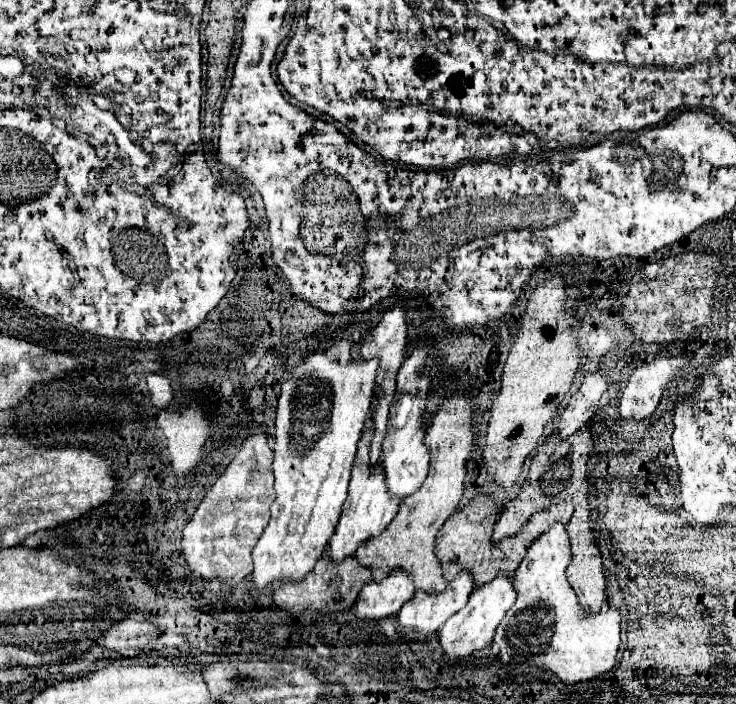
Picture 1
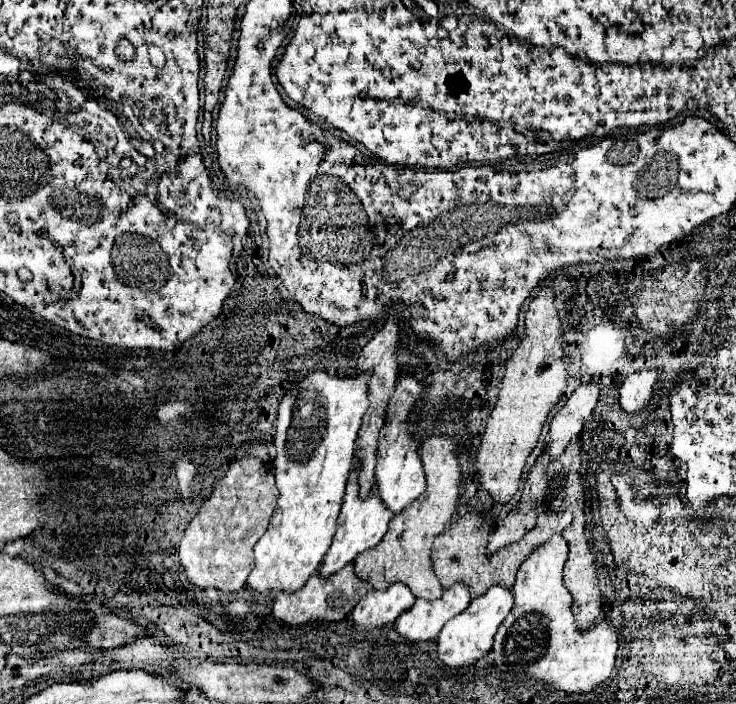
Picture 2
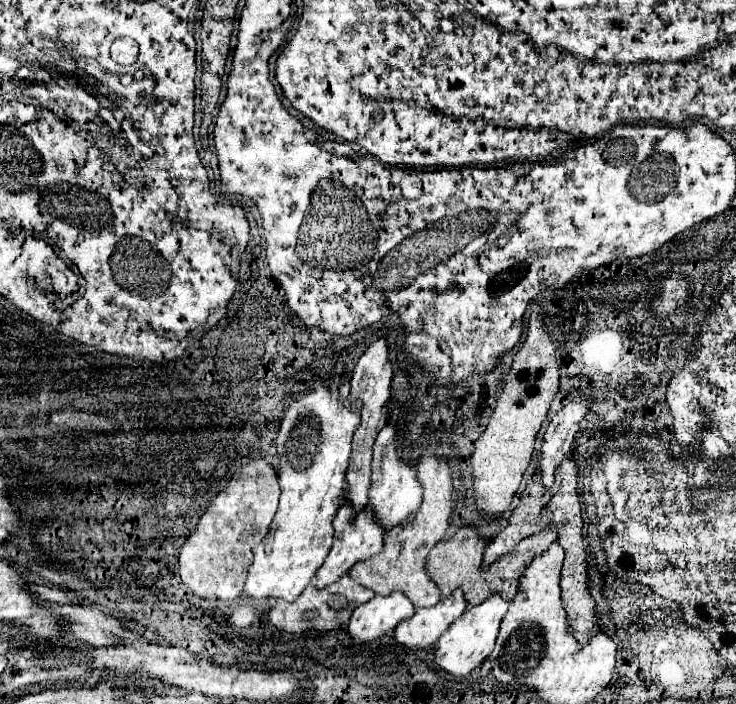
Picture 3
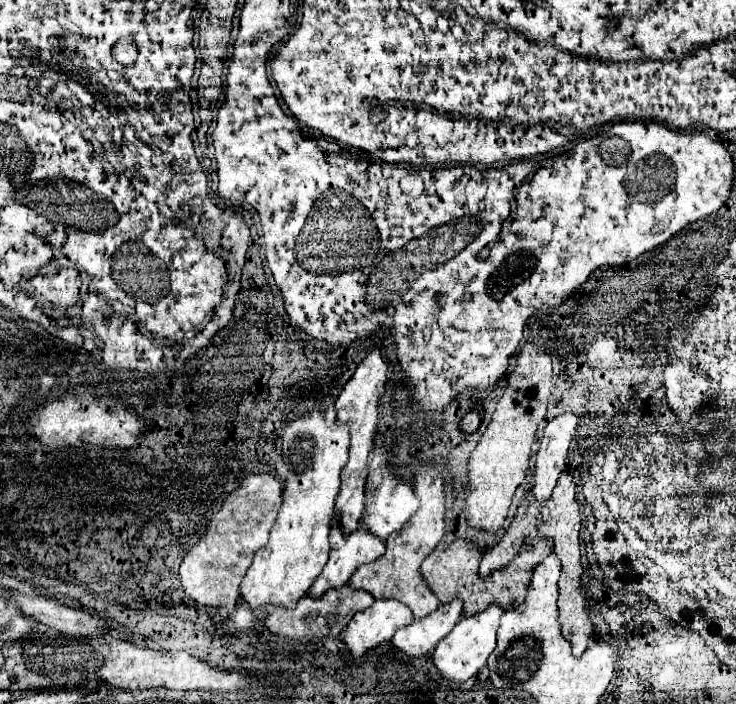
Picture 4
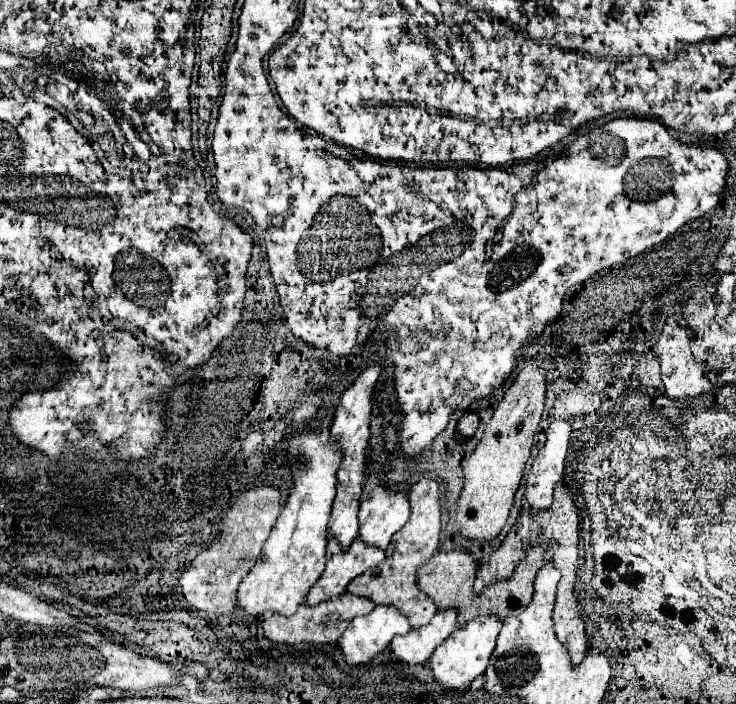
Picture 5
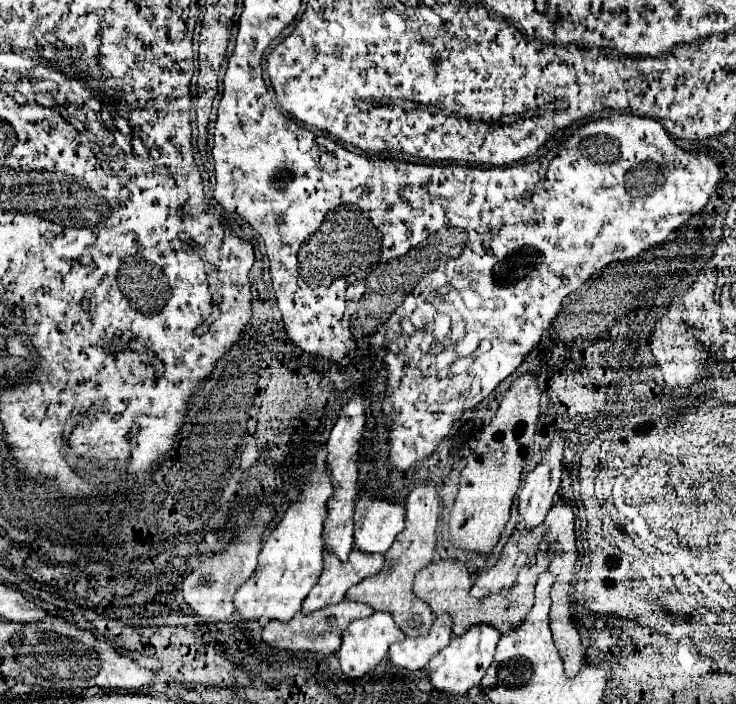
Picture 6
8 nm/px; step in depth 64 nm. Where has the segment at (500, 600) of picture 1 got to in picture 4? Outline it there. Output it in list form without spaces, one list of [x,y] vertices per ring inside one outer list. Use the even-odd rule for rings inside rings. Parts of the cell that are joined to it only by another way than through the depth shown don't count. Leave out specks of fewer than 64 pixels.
[[[490,604],[484,612],[478,612],[474,616],[462,616],[460,622],[452,628],[452,632],[438,642],[432,660],[446,680],[466,682],[470,676],[474,676],[480,668],[486,666],[488,656],[496,648],[496,630],[502,614],[504,610],[498,604]]]

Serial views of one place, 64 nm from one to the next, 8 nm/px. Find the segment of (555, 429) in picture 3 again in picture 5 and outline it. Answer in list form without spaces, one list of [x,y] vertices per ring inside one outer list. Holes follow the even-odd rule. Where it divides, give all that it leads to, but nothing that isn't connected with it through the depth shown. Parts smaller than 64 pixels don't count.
[[[556,420],[546,430],[546,444],[540,448],[534,460],[522,506],[530,508],[530,514],[544,510],[552,504],[552,492],[564,476],[564,458],[568,452],[572,426],[568,420]]]

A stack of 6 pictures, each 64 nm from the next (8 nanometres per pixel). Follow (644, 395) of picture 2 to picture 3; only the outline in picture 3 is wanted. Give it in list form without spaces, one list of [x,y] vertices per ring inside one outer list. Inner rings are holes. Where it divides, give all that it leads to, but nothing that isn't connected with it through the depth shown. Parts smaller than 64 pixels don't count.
[[[634,376],[634,378],[624,386],[622,396],[624,396],[626,400],[634,400],[634,398],[642,396],[642,392],[644,392],[644,378],[642,378],[642,376]]]

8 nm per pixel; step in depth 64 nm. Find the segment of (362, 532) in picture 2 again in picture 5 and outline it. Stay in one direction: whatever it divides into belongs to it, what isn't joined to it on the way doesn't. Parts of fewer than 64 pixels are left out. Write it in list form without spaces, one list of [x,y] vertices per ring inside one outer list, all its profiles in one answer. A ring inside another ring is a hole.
[[[330,536],[326,548],[326,570],[310,588],[306,604],[316,606],[336,594],[342,594],[352,578],[360,576],[368,568],[378,566],[382,560],[384,560],[382,548],[372,548],[370,544],[364,544],[364,540],[356,538],[348,546],[348,550],[342,550],[340,542],[334,536]]]

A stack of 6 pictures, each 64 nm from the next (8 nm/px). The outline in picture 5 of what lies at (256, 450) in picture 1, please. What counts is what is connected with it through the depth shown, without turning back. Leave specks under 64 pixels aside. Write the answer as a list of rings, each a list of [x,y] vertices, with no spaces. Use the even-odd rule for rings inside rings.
[[[270,484],[254,486],[252,490],[242,492],[234,500],[234,504],[222,520],[222,528],[214,542],[208,548],[204,548],[188,566],[184,566],[180,588],[186,600],[196,610],[212,614],[230,614],[236,608],[238,584],[244,580],[254,560],[260,556],[260,550],[268,540],[280,510],[280,492]]]

